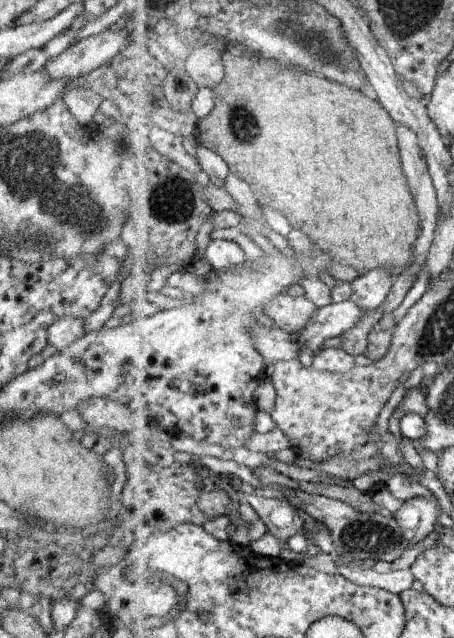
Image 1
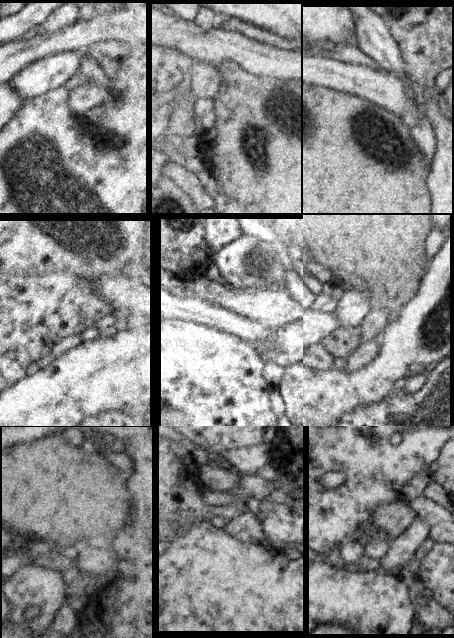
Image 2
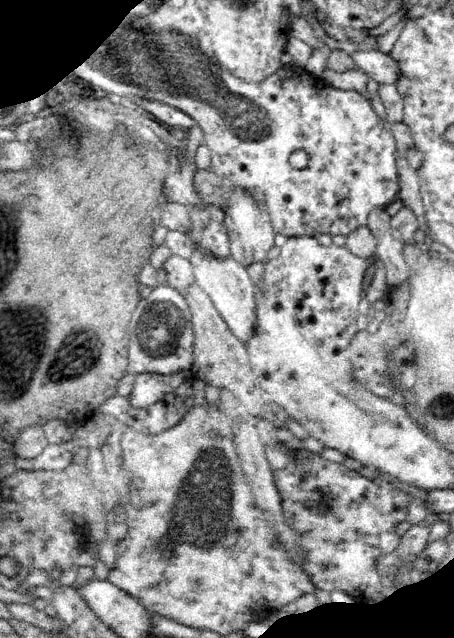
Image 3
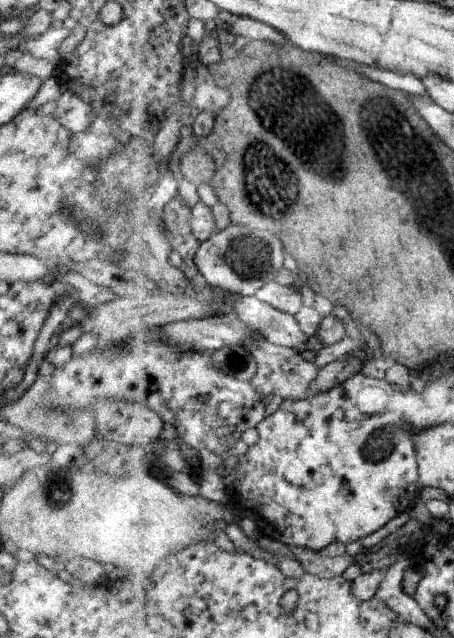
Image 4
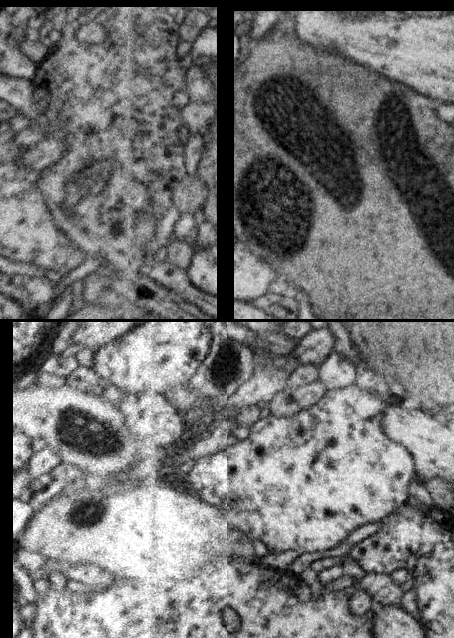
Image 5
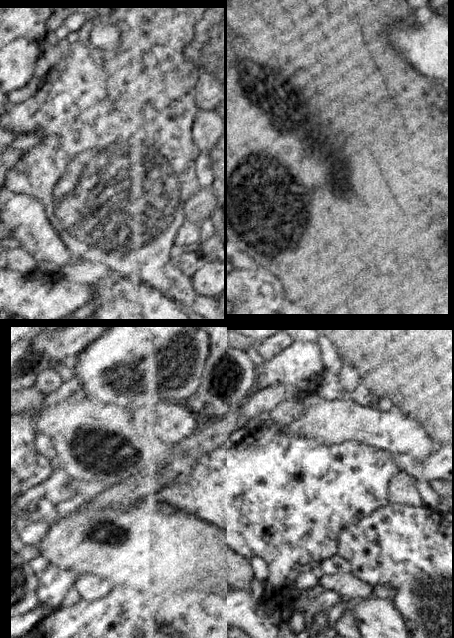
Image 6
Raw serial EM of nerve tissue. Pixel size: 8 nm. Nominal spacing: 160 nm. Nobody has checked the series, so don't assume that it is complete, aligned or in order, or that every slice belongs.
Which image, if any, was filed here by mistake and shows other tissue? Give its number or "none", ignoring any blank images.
none

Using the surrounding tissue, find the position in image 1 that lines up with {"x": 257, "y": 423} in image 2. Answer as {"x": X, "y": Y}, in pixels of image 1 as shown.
{"x": 248, "y": 417}

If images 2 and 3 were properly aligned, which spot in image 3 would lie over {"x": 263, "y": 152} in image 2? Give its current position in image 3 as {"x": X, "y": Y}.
{"x": 58, "y": 365}

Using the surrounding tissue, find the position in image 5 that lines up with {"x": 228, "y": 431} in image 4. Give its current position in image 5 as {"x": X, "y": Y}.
{"x": 228, "y": 433}

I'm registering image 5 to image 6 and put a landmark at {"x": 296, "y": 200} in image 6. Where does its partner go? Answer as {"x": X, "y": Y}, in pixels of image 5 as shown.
{"x": 308, "y": 215}

